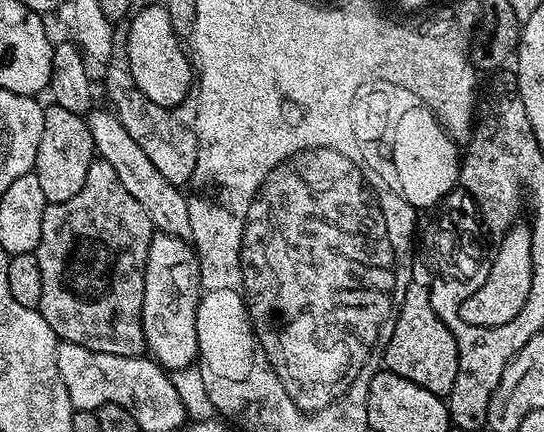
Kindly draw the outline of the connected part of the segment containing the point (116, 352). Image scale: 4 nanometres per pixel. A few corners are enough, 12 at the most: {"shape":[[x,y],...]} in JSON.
{"shape":[[92,161],[45,205],[38,309],[60,342],[139,358],[154,227]]}

